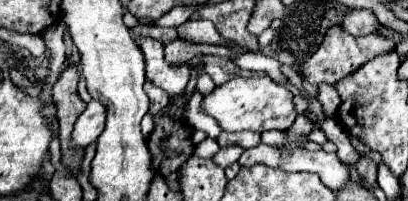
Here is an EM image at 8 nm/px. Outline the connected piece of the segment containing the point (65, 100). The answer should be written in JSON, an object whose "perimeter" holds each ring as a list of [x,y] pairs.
{"perimeter":[[[68,65],[62,73],[56,85],[52,85],[50,95],[58,107],[58,121],[60,121],[60,141],[62,141],[62,163],[72,169],[72,173],[78,171],[78,165],[82,161],[82,151],[74,153],[70,147],[70,133],[74,129],[76,119],[86,109],[86,103],[78,95],[78,65]]]}

